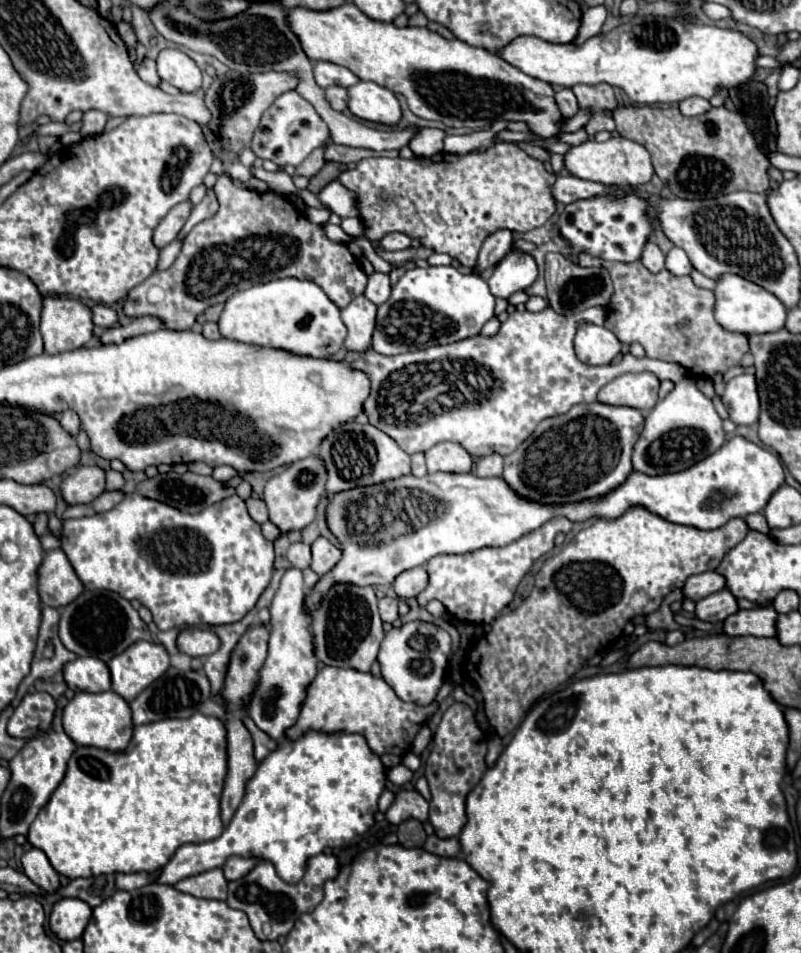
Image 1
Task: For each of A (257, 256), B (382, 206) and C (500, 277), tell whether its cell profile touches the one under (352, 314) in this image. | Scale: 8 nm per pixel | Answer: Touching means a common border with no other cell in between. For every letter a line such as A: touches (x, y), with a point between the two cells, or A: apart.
A: touches (351, 300)
B: apart
C: apart

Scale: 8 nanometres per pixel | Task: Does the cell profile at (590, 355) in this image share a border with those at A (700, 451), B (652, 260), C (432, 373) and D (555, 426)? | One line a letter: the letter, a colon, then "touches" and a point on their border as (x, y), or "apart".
A: apart
B: apart
C: touches (574, 348)
D: apart

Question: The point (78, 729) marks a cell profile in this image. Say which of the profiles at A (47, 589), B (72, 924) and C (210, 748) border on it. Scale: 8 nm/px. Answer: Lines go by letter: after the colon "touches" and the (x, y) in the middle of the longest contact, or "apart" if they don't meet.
A: apart
B: apart
C: touches (107, 749)

